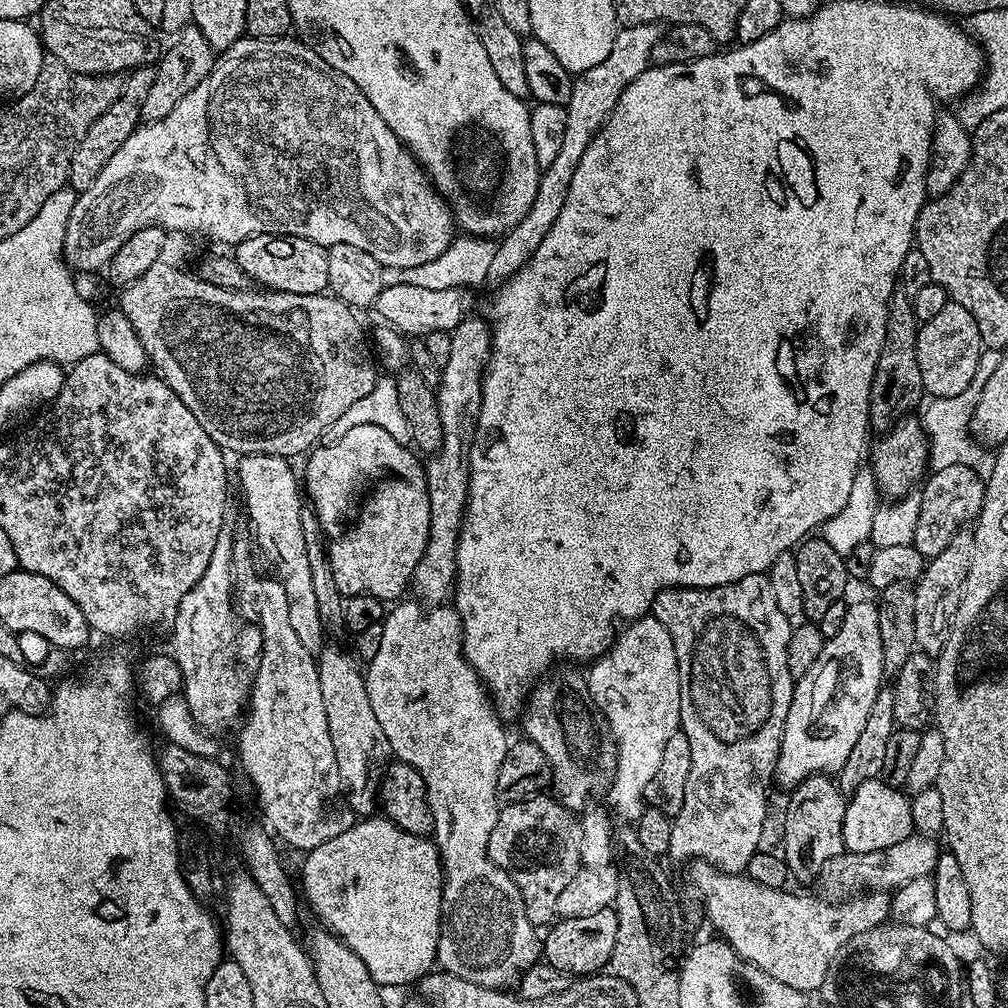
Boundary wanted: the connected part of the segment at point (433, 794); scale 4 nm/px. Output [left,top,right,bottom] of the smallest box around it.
[364,598,542,989]

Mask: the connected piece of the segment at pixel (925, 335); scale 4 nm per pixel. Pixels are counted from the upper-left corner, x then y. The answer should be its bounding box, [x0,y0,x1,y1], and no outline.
[918,302,982,398]

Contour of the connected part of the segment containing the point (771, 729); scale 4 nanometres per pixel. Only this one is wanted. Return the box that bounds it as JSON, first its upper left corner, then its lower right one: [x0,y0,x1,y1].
[651,572,794,873]

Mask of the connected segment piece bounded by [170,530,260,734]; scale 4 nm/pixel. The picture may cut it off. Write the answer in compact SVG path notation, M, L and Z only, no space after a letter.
M222 530L218 534L218 542L214 544L214 554L210 556L210 566L206 566L206 574L198 578L194 590L182 598L182 602L176 611L176 617L172 620L172 649L170 655L177 660L181 668L183 680L182 695L184 701L190 706L190 714L196 719L199 728L209 734L221 734L236 720L236 714L241 713L246 699L252 691L252 682L256 678L258 660L255 655L248 656L248 652L255 653L260 643L260 630L255 623L248 622L245 626L236 617L232 609L232 546L234 536L228 530Z

